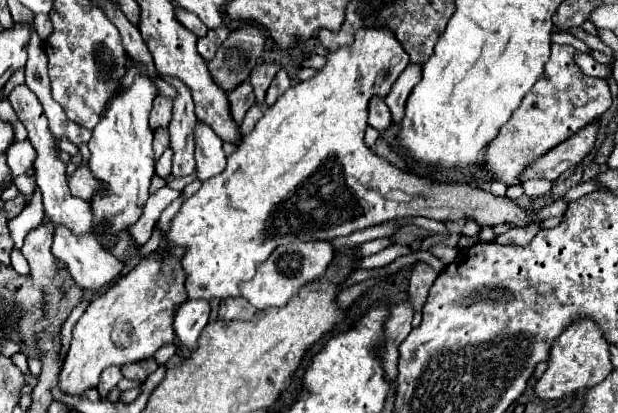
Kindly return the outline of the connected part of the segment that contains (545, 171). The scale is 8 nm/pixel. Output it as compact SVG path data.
M590 123L584 129L580 129L574 137L570 137L568 141L556 145L552 151L542 155L536 163L528 165L526 171L522 173L520 181L534 179L534 177L556 181L566 169L580 165L582 159L594 149L598 129L600 129L598 123Z

